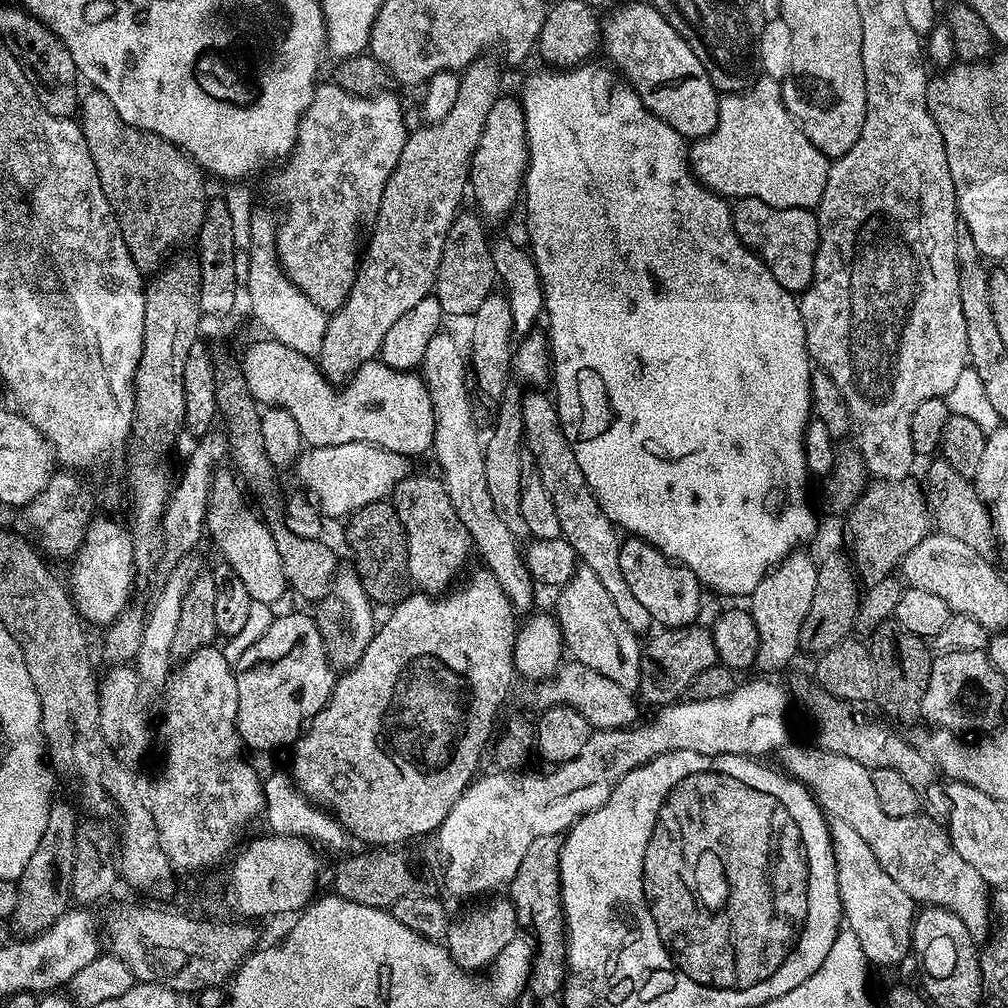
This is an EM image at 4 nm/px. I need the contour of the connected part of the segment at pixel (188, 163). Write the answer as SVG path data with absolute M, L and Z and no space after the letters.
M88 90L83 93L78 105L78 123L84 129L88 149L98 170L100 185L112 211L116 214L116 221L120 224L120 233L126 242L130 258L141 273L155 273L163 265L160 263L167 258L168 251L179 240L194 235L196 231L199 233L205 227L205 173L193 162L188 153L175 148L173 144L152 132L139 132L134 126L126 123L118 114L114 102L110 102L110 98L106 98L106 94L101 92Z

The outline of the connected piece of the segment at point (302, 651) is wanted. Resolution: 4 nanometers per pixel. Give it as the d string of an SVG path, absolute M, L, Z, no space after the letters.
M299 610L293 611L291 614L276 618L269 626L261 638L251 647L247 649L248 656L253 662L249 668L239 669L236 672L236 685L238 686L238 714L236 715L236 730L240 733L240 739L245 745L248 744L252 748L284 748L295 745L296 741L300 739L307 722L307 718L323 704L324 698L328 697L328 688L331 688L331 676L329 673L334 669L332 661L329 659L328 645L326 643L325 633L320 633L320 628L308 616L303 616Z

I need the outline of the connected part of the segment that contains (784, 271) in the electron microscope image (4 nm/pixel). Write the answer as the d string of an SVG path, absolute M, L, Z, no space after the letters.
M741 199L734 208L736 233L741 240L767 264L768 269L778 278L780 285L788 292L799 294L806 289L805 281L813 264L813 248L820 237L820 222L815 211L806 208L775 208L761 200Z

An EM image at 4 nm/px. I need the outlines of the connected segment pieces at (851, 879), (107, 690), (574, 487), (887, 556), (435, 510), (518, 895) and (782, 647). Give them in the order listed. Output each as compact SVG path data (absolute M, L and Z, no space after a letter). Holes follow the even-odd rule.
M823 806L828 817L830 843L836 859L842 914L847 924L858 935L863 954L871 965L896 964L908 954L914 940L916 903L902 886L886 873L858 830L840 816L838 810Z
M128 618L121 619L111 625L105 632L102 654L105 660L114 665L98 682L98 697L96 703L96 727L97 737L105 745L119 754L119 757L126 764L133 764L139 760L146 750L146 716L144 713L134 712L134 706L140 691L138 671L131 664L139 652L141 635L132 632L132 624ZM126 734L129 740L126 740Z
M558 434L554 454L540 454L538 450L533 450L530 456L536 464L535 471L539 473L545 490L551 496L555 515L560 518L560 526L568 543L572 545L577 557L587 567L594 570L594 574L602 582L606 594L610 594L614 598L614 606L618 606L618 614L622 614L622 618L626 618L626 622L636 633L644 634L648 627L653 627L652 615L650 610L646 610L646 606L642 606L642 602L638 602L638 598L634 598L634 594L622 574L620 569L621 537L616 537L617 529L611 518L594 508L600 502L596 499L593 488L588 484L583 470L578 470L578 458L574 454L567 436Z
M912 478L896 483L869 483L852 509L856 512L856 532L850 536L856 551L854 568L865 585L871 586L893 575L895 568L899 569L911 551L930 535L926 492Z
M428 484L428 492L432 492L432 496L424 496L424 500L416 504L416 516L404 516L401 522L408 539L409 577L415 583L417 580L425 588L421 588L425 593L440 594L453 587L452 579L463 570L468 555L473 555L474 545L472 535L466 526L462 526L447 490L440 492L436 484Z
M549 838L540 841L531 847L527 852L526 858L519 867L519 872L515 879L512 880L508 887L509 893L516 908L519 925L526 928L531 926L534 929L532 933L534 944L534 957L532 965L532 974L530 977L530 986L535 994L542 998L556 997L563 991L567 981L567 931L566 931L566 914L563 907L562 883L560 881L559 853L558 844L555 839Z
M769 571L756 589L750 593L753 607L750 613L756 623L758 643L756 645L755 667L764 672L776 672L784 668L796 656L802 645L802 627L814 607L818 596L817 573Z

